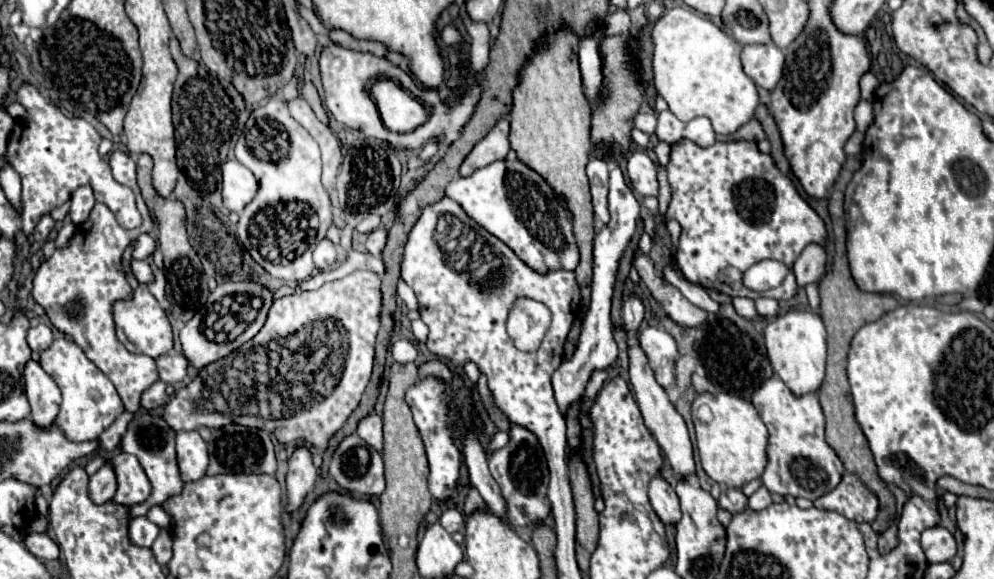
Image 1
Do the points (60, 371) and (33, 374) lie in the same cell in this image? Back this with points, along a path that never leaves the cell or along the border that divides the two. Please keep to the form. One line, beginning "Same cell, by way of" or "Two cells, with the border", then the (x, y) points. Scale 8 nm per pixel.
Two cells, with the border (39, 361), (40, 366), (52, 377), (52, 380), (56, 382), (61, 392), (62, 401), (53, 425)

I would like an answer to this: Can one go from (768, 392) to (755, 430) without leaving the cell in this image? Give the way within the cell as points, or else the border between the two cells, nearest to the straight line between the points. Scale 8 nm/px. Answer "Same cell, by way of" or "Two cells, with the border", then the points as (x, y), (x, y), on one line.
Two cells, with the border (751, 401), (756, 407), (758, 414), (762, 417), (768, 431), (766, 450), (768, 463), (764, 468), (761, 479)

